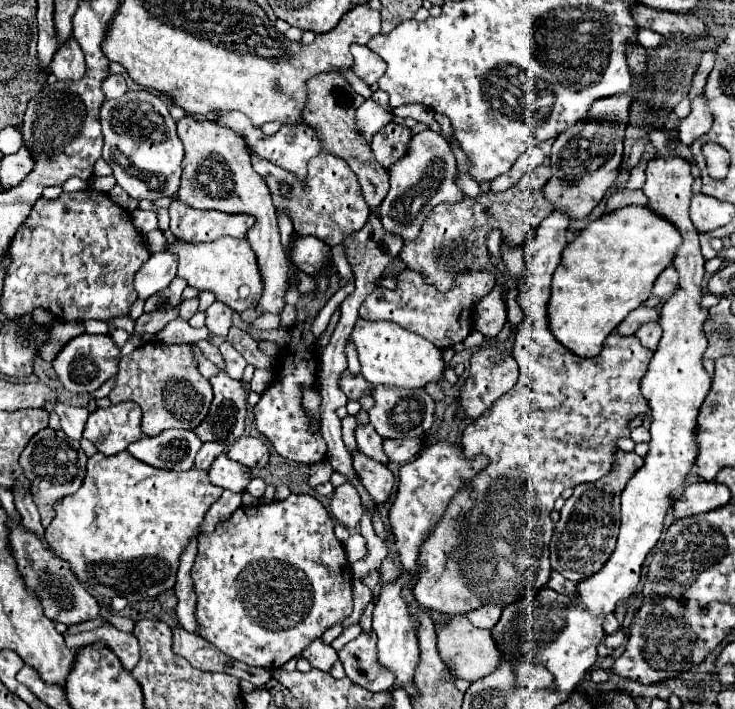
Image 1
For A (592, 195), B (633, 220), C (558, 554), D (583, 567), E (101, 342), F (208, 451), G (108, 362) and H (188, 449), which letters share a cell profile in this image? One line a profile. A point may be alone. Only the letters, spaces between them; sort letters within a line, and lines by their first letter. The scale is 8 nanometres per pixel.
A
B
C D
E G
F
H

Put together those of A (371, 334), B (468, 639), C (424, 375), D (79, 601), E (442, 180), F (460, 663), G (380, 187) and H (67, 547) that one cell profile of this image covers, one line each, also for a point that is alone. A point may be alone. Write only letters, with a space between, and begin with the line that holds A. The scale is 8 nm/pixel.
A C
B F
D
E
G
H

